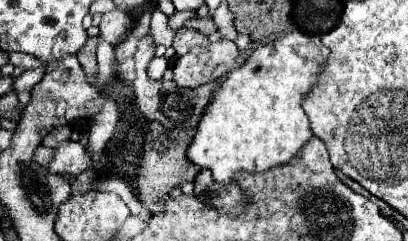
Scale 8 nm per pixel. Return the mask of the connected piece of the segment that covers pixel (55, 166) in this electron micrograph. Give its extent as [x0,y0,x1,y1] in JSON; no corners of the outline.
[48,142,92,176]

